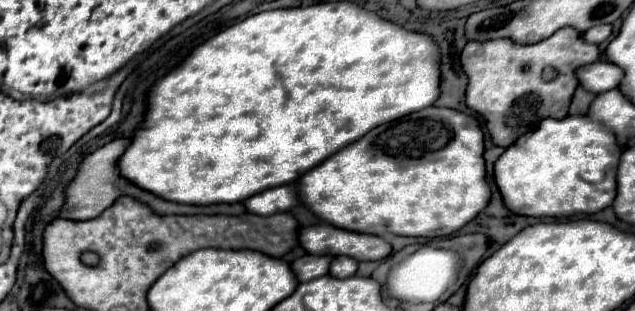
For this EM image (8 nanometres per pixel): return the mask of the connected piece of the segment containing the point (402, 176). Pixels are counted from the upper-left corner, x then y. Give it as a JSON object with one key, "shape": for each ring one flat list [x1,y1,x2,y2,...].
{"shape":[[426,107,420,109,416,113,410,113,406,117,400,117,396,121,384,123,374,127,372,131,368,131,362,139,358,139,356,143,340,149,336,155,328,157,324,163,320,163,318,167,314,167,312,171,304,173,298,181,296,181,296,189,300,191,300,201,324,223,340,227,340,229,348,229,348,231,356,231,356,233,368,233,368,235,404,235,404,237,446,237,452,235,454,231,462,229,466,223,470,223,490,201,490,191,488,185,484,181,486,175,486,167,484,167,484,135,478,127,478,121,470,115,464,115,460,111,454,109,440,109,440,107]]}

